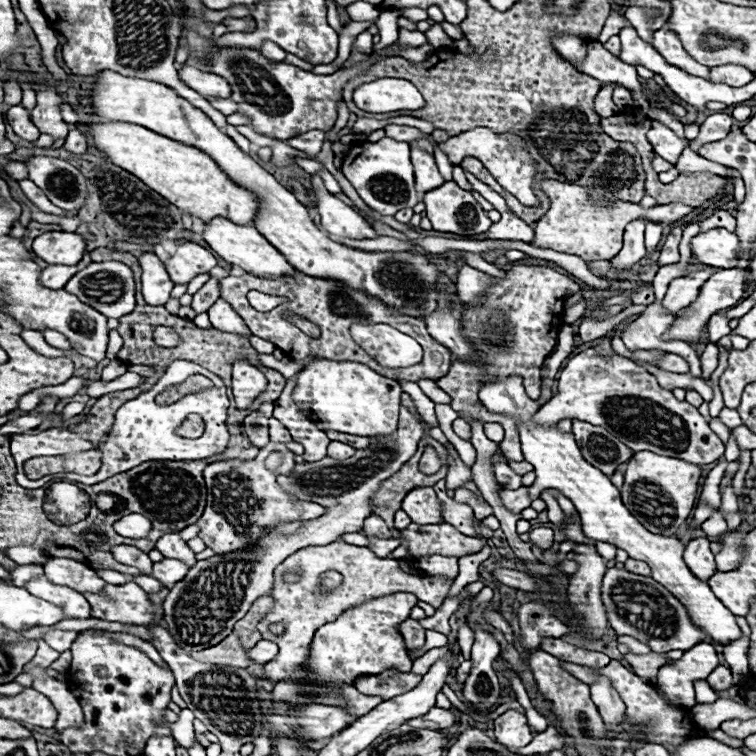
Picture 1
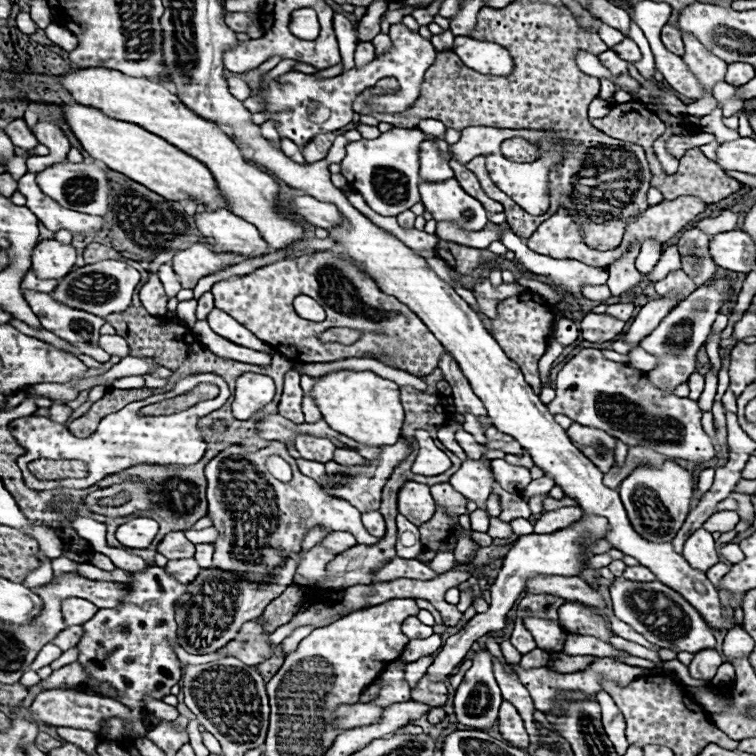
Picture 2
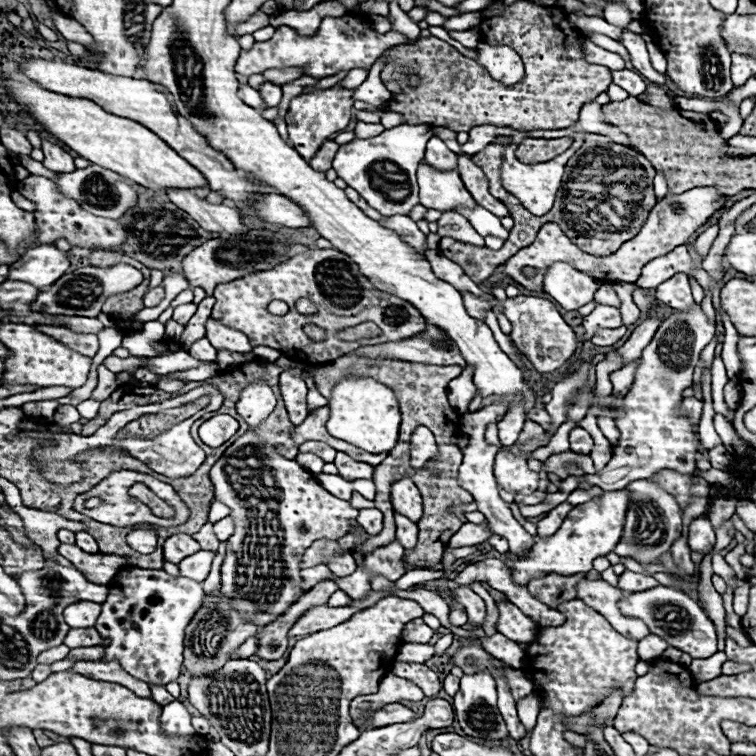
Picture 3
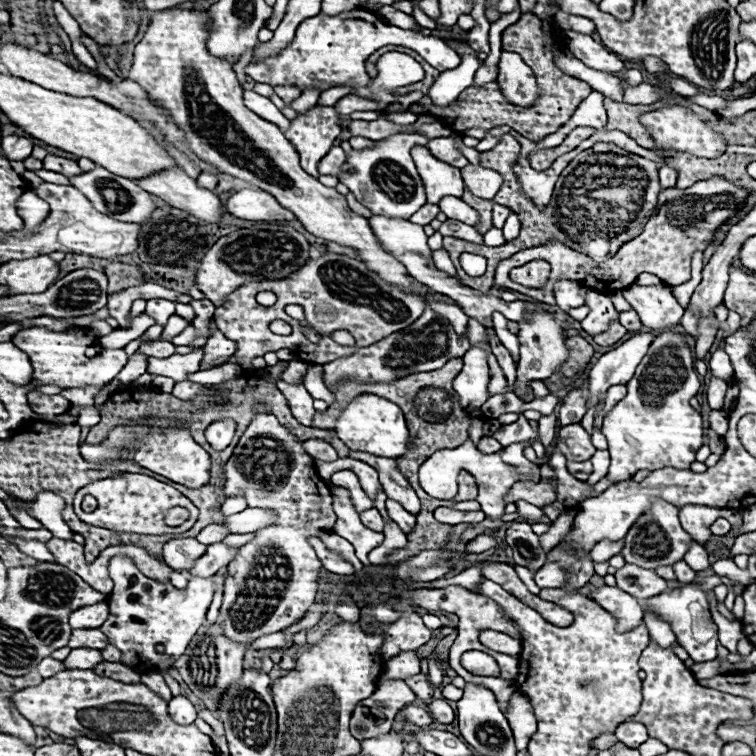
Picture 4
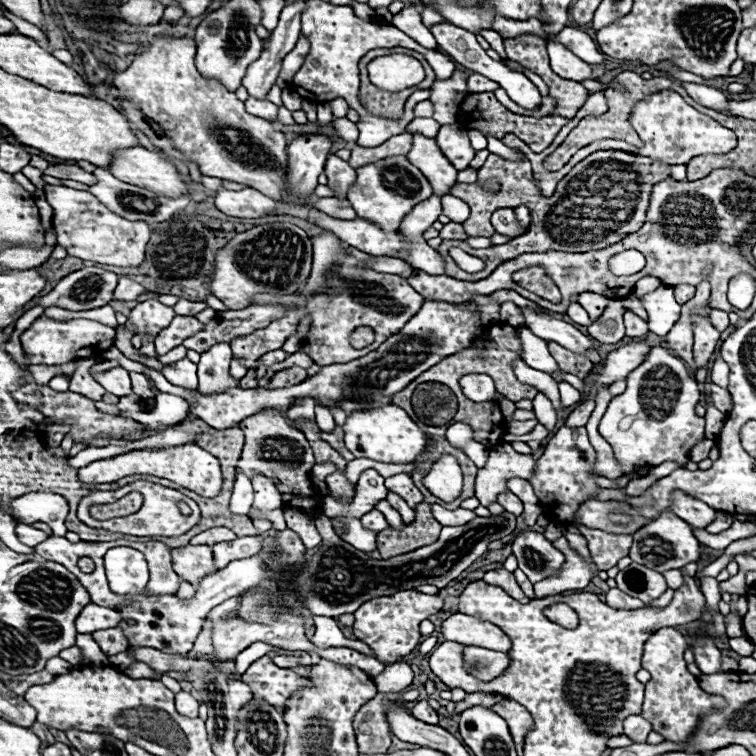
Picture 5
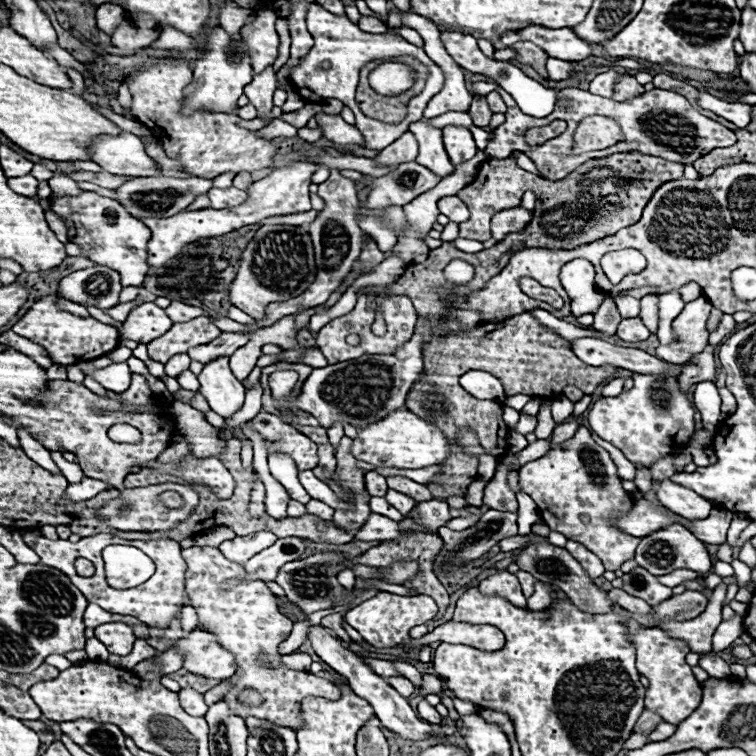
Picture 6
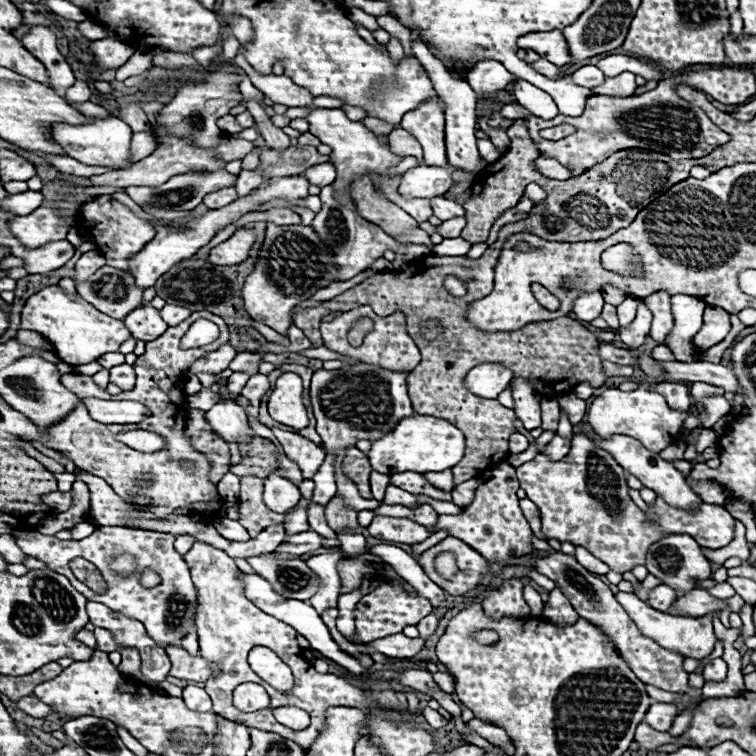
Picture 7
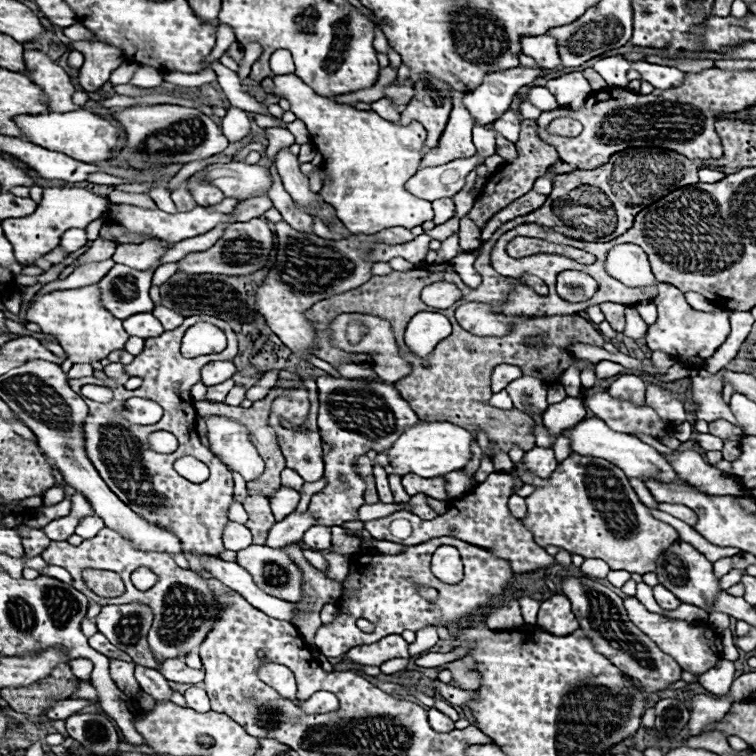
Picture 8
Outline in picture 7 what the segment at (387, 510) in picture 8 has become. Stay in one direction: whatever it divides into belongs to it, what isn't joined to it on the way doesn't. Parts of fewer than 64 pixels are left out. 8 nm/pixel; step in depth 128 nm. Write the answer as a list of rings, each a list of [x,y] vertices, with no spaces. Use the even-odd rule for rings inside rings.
[[[416,495],[418,500],[417,504],[412,507],[412,509],[417,508],[420,504],[428,503],[439,515],[457,515],[462,512],[462,508],[455,505],[453,502],[446,502],[440,500],[434,500],[428,496]]]

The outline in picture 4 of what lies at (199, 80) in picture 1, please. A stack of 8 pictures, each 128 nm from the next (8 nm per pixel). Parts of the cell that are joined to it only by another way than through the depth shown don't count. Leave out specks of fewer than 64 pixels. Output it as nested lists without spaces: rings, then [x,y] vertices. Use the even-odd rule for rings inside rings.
[[[244,90],[244,104],[252,108],[252,112],[256,112],[258,116],[264,116],[264,120],[272,120],[272,124],[276,124],[280,130],[286,130],[290,126],[290,120],[284,118],[282,112],[266,96],[260,96],[252,90]]]

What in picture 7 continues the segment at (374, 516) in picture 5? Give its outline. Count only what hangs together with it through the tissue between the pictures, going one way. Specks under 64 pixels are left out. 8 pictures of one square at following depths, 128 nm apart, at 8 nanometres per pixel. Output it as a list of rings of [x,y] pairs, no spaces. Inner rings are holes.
[[[376,516],[368,526],[368,534],[378,540],[402,542],[402,544],[418,544],[430,536],[430,530],[422,524],[416,524],[408,518],[392,518],[392,516]]]

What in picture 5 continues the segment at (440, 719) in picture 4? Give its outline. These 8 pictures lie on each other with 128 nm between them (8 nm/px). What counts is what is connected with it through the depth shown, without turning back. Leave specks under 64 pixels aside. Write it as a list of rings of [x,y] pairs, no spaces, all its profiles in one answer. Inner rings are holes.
[[[483,692],[467,693],[464,700],[456,704],[456,709],[454,713],[459,714],[466,708],[470,708],[476,705],[486,706],[490,708],[494,704],[500,702],[503,698],[504,697],[502,695],[493,693],[483,693]]]

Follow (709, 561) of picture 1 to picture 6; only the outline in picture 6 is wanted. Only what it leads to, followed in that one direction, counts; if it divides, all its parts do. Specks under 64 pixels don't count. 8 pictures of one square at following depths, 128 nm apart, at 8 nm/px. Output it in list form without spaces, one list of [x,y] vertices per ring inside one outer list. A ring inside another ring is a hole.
[[[668,478],[658,482],[656,494],[664,506],[688,520],[704,520],[704,516],[708,516],[708,512],[714,508],[708,500],[704,500],[690,488],[674,484]]]

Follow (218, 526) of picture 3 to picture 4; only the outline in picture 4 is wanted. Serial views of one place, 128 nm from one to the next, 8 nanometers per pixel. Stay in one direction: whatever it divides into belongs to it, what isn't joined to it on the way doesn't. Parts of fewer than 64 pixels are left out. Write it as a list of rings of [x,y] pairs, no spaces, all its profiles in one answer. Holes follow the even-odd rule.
[[[246,508],[238,514],[232,514],[226,518],[226,522],[222,522],[220,526],[224,526],[230,534],[242,534],[242,532],[254,532],[256,528],[268,526],[272,524],[274,516],[272,512],[262,512],[262,508]]]

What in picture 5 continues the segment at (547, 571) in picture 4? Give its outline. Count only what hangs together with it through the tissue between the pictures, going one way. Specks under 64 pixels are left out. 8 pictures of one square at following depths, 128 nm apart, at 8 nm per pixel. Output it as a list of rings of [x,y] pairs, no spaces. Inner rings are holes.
[[[564,536],[554,540],[552,544],[560,552],[564,552],[566,560],[564,560],[564,566],[556,572],[556,576],[548,576],[534,584],[536,598],[560,594],[566,590],[582,590],[588,586],[590,578],[598,574],[598,568],[592,562],[586,562],[584,558],[576,556],[576,552],[572,552],[572,548],[568,546],[568,540]]]

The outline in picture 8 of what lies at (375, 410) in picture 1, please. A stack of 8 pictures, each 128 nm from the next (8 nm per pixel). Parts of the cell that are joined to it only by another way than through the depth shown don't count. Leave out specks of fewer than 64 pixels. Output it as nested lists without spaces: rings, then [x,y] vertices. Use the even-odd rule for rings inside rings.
[[[420,422],[416,426],[406,428],[400,438],[388,448],[386,452],[380,452],[374,460],[374,464],[382,466],[388,474],[418,474],[422,478],[436,478],[454,470],[464,468],[470,460],[470,442],[472,434],[468,434],[464,428],[452,424],[452,426],[430,426],[428,422]]]

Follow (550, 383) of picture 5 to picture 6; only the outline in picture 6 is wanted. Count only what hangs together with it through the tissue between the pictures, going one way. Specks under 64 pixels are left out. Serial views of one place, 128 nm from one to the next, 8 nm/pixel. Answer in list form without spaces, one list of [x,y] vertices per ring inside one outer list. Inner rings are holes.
[[[558,394],[556,396],[556,402],[552,402],[552,416],[554,416],[554,420],[560,424],[562,420],[566,420],[568,416],[572,416],[570,412],[574,410],[574,402],[570,402],[566,396],[562,396],[562,394]]]

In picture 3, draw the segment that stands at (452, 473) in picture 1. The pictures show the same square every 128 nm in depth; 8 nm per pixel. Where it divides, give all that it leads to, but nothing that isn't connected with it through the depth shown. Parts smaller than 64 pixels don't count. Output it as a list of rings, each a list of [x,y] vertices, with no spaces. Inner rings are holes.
[[[486,406],[486,408],[478,410],[478,412],[464,414],[464,416],[460,418],[464,434],[470,434],[470,444],[462,450],[464,460],[462,460],[462,466],[460,466],[458,484],[460,484],[460,488],[468,490],[468,492],[474,496],[474,502],[478,504],[478,510],[486,516],[486,520],[488,520],[492,532],[508,540],[512,554],[522,556],[522,554],[528,552],[528,548],[532,546],[532,536],[514,520],[510,508],[500,500],[500,496],[498,496],[498,484],[496,484],[494,472],[492,472],[494,456],[496,456],[496,452],[498,452],[498,446],[492,446],[492,444],[486,444],[486,442],[484,442],[484,432],[486,432],[488,424],[494,424],[494,422],[496,422],[496,416],[502,414],[502,412],[504,412],[504,408],[500,408],[500,406]]]

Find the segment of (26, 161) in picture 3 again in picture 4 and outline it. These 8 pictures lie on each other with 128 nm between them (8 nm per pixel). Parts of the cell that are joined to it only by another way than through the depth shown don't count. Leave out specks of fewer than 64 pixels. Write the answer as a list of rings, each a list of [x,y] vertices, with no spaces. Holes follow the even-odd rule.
[[[40,169],[36,172],[36,174],[40,178],[42,178],[45,182],[50,182],[50,183],[54,183],[54,184],[62,184],[62,185],[70,184],[68,177],[66,177],[60,173],[48,171],[45,169]]]

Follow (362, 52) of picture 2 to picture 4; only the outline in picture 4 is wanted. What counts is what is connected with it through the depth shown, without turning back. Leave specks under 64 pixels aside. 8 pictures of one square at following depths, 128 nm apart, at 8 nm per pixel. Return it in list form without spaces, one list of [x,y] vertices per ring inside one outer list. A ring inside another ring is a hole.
[[[336,86],[336,88],[328,88],[328,90],[324,90],[322,94],[320,94],[320,104],[322,106],[334,106],[340,98],[344,98],[344,96],[348,96],[348,94],[352,94],[350,92],[352,90],[352,86]]]

